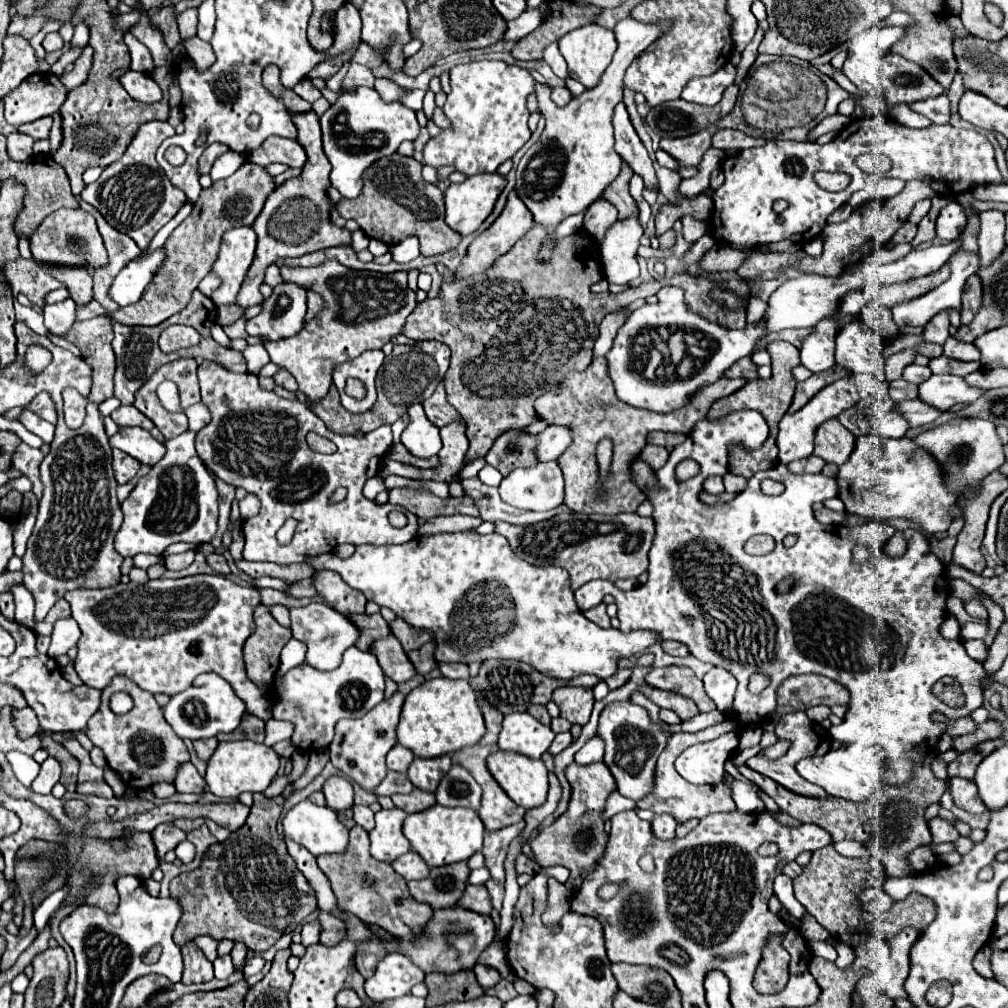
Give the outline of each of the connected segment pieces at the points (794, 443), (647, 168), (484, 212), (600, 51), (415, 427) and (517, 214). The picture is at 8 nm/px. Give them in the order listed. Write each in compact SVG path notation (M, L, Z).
M854 374L846 376L846 378L840 378L832 384L828 384L826 388L822 388L802 410L798 410L796 414L788 416L788 418L782 418L780 420L780 432L778 432L778 448L780 448L780 454L778 454L778 460L782 464L788 464L788 462L794 462L794 460L802 460L802 458L808 458L812 452L814 452L814 434L818 430L820 424L824 424L826 420L830 418L838 418L838 414L842 414L844 410L856 406L856 402L860 400L858 392L856 392L856 386L854 386Z
M620 102L614 112L614 136L616 136L616 152L620 154L620 158L634 170L634 174L642 176L646 188L658 190L658 178L652 168L652 160L628 118L624 102Z
M478 174L470 176L460 184L450 184L446 190L446 224L460 232L462 236L468 236L480 228L480 224L490 216L500 192L506 186L506 178L500 174Z
M588 24L564 34L558 40L558 48L568 62L570 76L586 88L594 88L612 62L616 38L614 32L600 24Z
M421 403L408 406L410 426L402 434L402 444L416 458L432 458L440 452L440 430L426 418Z
M512 190L510 196L508 196L508 204L506 204L504 212L498 216L498 220L496 220L488 230L484 230L484 232L468 246L468 254L464 256L462 266L456 270L456 276L462 278L462 276L472 276L472 274L476 274L476 272L484 272L484 268L490 268L490 266L494 264L494 260L496 260L498 256L502 256L504 252L508 252L532 226L534 226L532 214L528 212L526 204L518 198L516 190Z

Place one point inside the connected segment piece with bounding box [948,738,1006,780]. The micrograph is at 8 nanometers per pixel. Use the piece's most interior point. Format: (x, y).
(965, 764)

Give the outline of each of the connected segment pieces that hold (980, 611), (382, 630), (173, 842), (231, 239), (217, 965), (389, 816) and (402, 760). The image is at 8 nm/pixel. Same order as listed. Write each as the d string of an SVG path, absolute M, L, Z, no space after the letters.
M980 596L966 600L966 602L964 602L964 608L966 608L966 612L968 612L970 616L974 616L974 618L982 618L982 620L988 620L988 612L986 612L986 608L982 608Z
M346 614L346 618L360 630L360 636L356 640L356 648L360 650L368 650L372 646L374 640L378 640L380 636L390 634L390 628L386 624L386 620L382 618L382 614Z
M160 824L160 828L154 828L152 840L154 840L154 846L156 846L158 860L164 862L164 854L168 850L176 848L184 838L186 838L186 832L182 832L180 828L176 828L172 824Z
M252 226L232 228L224 234L220 256L212 268L212 272L216 272L222 278L222 286L212 294L212 302L216 306L236 302L240 286L254 260L254 250L256 250L256 234Z
M226 954L226 956L218 956L216 960L214 960L214 976L216 978L228 978L230 974L234 972L234 968L232 968L232 958Z
M380 810L376 814L376 826L370 832L370 854L376 860L392 862L410 850L410 842L402 834L402 822L408 814L404 810Z
M396 744L396 746L388 752L388 758L386 758L388 768L390 768L390 770L396 770L396 772L406 772L408 766L412 764L412 760L414 760L414 752L408 750L408 748L404 748L402 744Z

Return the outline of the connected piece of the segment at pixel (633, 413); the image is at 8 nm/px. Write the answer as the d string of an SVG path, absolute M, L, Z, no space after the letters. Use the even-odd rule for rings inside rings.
M592 356L592 362L588 364L586 370L568 372L550 392L546 392L544 396L540 396L540 400L534 402L534 410L542 420L546 420L550 426L556 426L556 424L566 426L572 432L570 446L558 456L558 464L566 480L564 504L572 512L584 512L584 514L636 512L636 508L644 502L644 494L630 478L630 466L632 466L632 460L640 454L640 450L646 444L646 432L664 430L664 432L688 434L694 428L694 424L708 414L712 402L734 394L744 384L746 384L744 378L742 380L720 378L716 384L704 386L696 394L696 400L688 404L688 408L682 408L680 412L670 412L668 416L658 416L656 412L644 412L644 410L636 410L636 408L628 408L626 404L620 404L620 400L614 394L604 358ZM602 438L608 438L614 444L610 474L604 480L600 480L598 462L596 462L596 446ZM596 488L604 488L606 494L598 496Z

